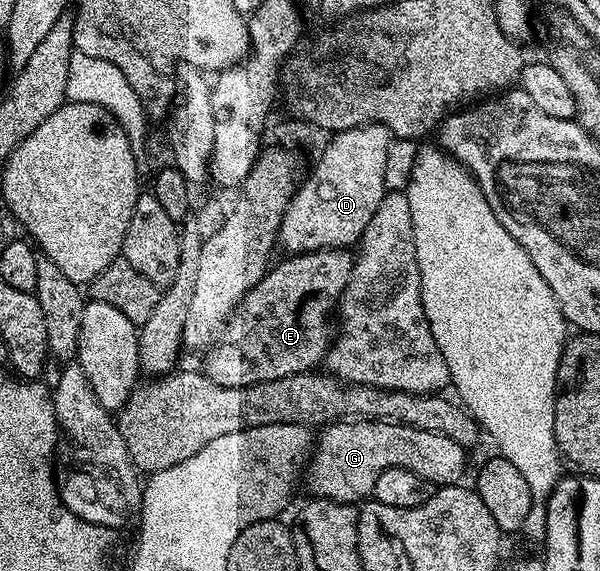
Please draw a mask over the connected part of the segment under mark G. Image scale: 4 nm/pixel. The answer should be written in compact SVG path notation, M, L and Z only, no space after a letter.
M352 419L335 421L324 426L313 443L306 464L306 474L311 474L311 492L315 497L332 499L338 503L354 503L371 495L377 477L385 469L409 469L417 477L436 485L455 485L460 482L467 467L468 452L457 441L413 429L404 423L388 423L386 419Z

